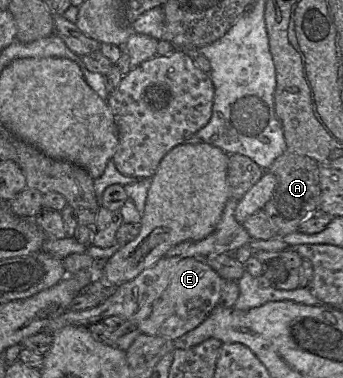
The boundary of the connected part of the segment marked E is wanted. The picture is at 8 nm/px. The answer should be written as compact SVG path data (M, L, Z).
M164 256L153 266L142 271L133 280L116 287L100 305L87 310L66 311L52 320L45 331L54 334L66 326L89 326L94 323L101 323L105 318L118 316L131 322L132 326L143 334L164 336L175 340L200 325L209 316L219 303L225 282L226 280L211 268L205 262L205 259Z

